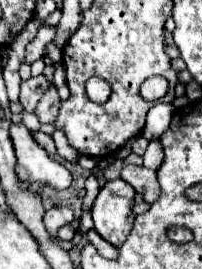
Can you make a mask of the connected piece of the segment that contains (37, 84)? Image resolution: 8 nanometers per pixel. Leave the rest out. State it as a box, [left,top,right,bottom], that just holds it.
[20,75,50,111]

